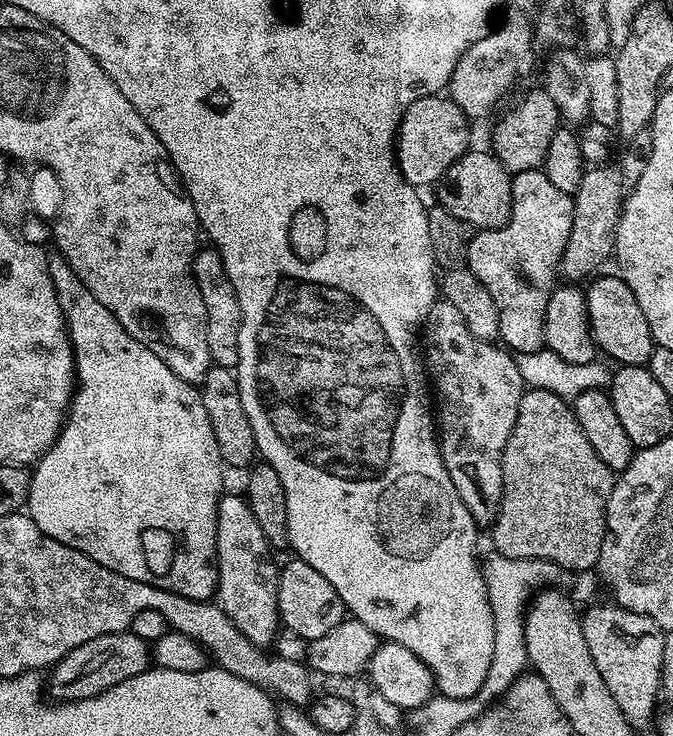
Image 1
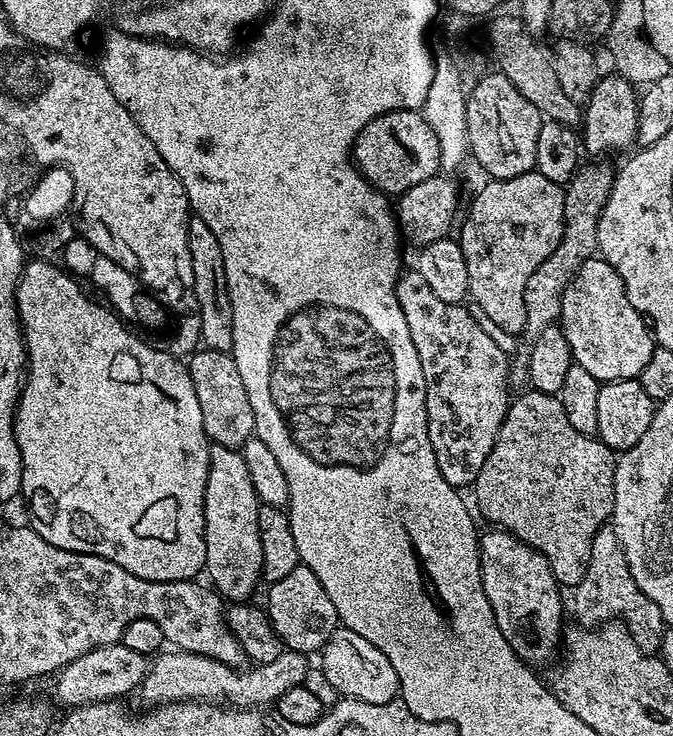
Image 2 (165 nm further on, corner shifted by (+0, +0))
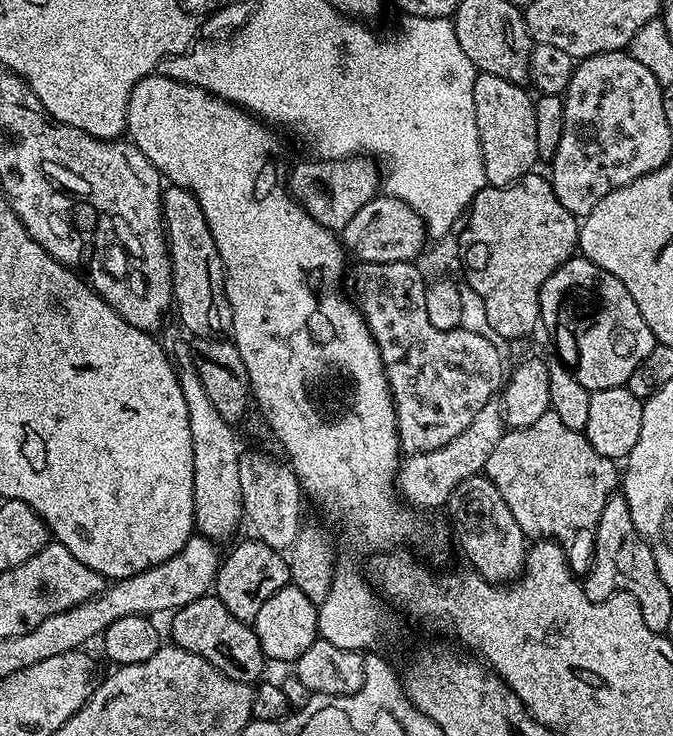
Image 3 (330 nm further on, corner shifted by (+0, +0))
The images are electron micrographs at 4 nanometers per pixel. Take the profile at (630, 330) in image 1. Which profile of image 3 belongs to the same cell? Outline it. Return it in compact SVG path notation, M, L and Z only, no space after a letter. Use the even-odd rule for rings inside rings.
M579 254L554 270L554 274L550 274L542 286L540 318L543 327L552 331L552 340L556 343L555 355L576 373L578 382L582 382L582 386L586 386L591 393L625 387L638 362L642 362L642 358L646 358L646 354L650 354L656 345L650 326L646 326L646 318L642 318L638 306L634 306L634 298L630 298L630 290L626 290L626 286L622 286L614 274L602 270L602 266Z

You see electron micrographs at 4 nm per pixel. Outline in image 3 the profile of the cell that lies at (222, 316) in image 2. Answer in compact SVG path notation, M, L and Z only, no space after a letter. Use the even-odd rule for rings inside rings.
M168 186L163 189L163 194L164 235L168 237L168 254L172 258L174 312L180 315L185 333L193 332L191 335L196 338L223 337L231 333L232 311L224 289L224 263L218 254L214 234L210 234L210 226L206 226L206 214L202 214L202 206L198 206L198 198L194 198L194 194L188 188Z

